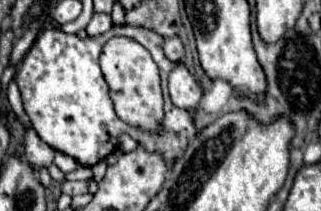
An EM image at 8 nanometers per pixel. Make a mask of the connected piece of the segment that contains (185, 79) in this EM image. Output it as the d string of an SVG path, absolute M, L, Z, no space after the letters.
M183 64L175 66L169 74L169 96L171 102L183 110L195 110L203 98L203 90Z

